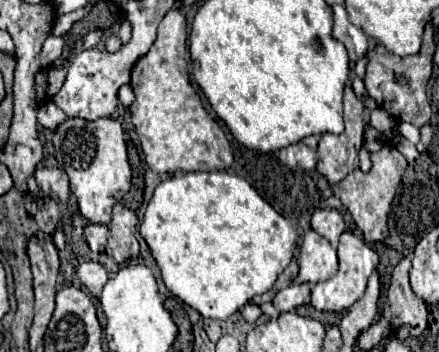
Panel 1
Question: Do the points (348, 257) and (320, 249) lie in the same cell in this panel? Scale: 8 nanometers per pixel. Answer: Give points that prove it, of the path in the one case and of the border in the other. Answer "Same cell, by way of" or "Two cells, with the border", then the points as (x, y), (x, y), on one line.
Two cells, with the border (312, 287), (314, 287), (314, 285), (317, 285), (319, 282), (332, 278), (338, 272), (337, 249)

